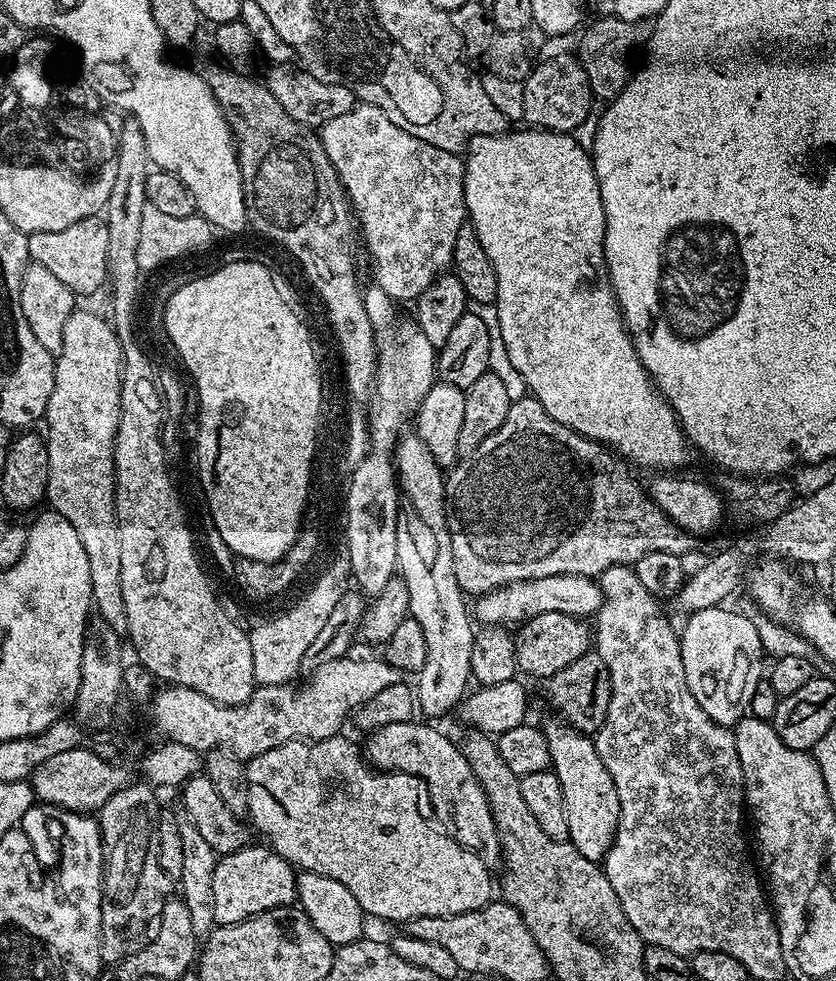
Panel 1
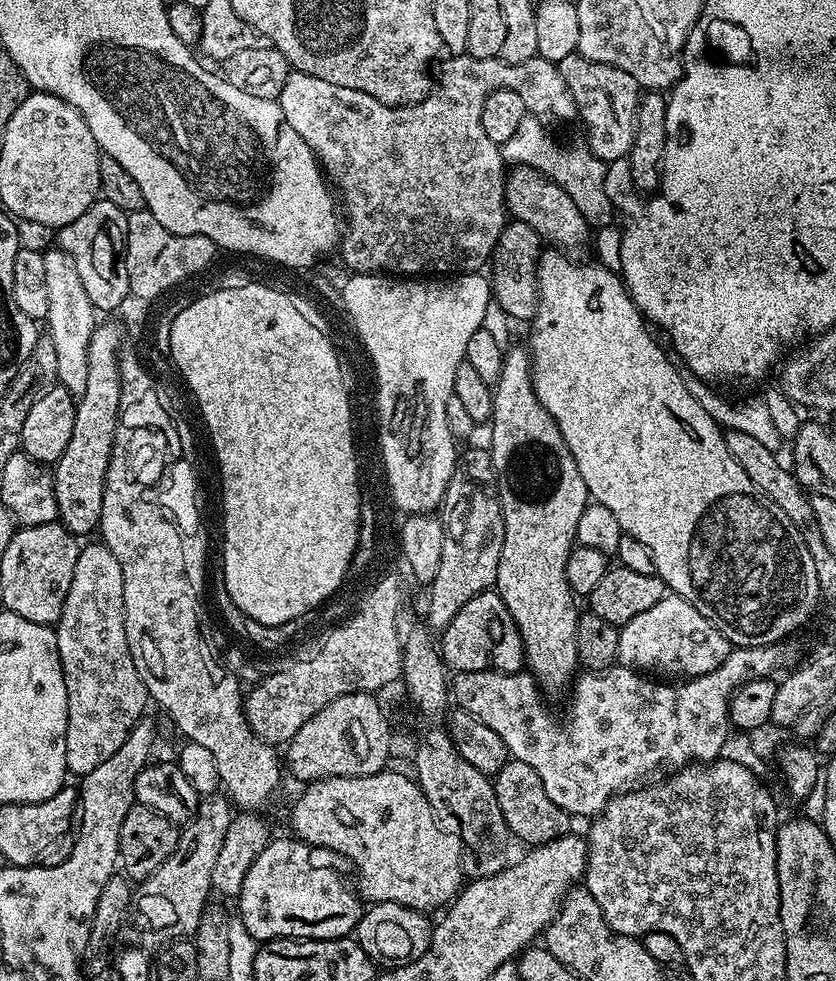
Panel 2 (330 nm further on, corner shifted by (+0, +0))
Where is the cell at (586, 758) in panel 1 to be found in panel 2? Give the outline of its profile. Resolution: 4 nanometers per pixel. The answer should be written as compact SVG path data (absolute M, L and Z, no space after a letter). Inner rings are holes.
M512 346L504 353L502 374L498 378L496 385L494 385L492 393L492 419L490 423L493 426L493 446L490 449L492 465L496 471L496 489L500 495L500 509L504 515L502 558L498 558L498 574L496 575L494 588L495 591L499 592L506 610L510 610L510 614L520 631L522 646L524 647L524 663L527 671L535 676L536 683L540 685L545 693L560 692L564 687L565 691L573 683L574 677L578 672L576 627L581 617L581 613L579 611L576 612L577 597L574 595L572 587L568 585L568 579L566 578L566 562L570 558L574 547L576 531L578 530L578 518L582 518L582 510L589 504L590 497L586 490L586 482L582 482L582 473L578 470L578 462L574 462L574 454L570 454L570 446L566 446L566 438L562 438L562 430L558 430L554 418L550 418L546 406L542 406L542 402L538 400L538 394L532 385L532 361L528 355L527 347L520 346L520 348L517 348L517 346Z

